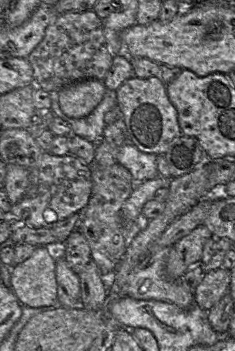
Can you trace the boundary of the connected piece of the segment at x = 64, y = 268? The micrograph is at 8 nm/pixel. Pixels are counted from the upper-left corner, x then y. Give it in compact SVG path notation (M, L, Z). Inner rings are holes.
M64 257L56 260L57 298L60 306L65 308L82 308L80 281Z

